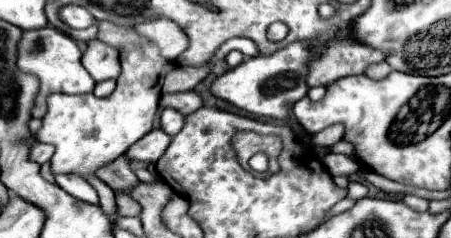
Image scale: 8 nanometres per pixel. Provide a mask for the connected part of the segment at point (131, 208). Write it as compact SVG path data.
M116 193L116 205L120 209L120 216L137 216L140 213L140 205L124 193Z

